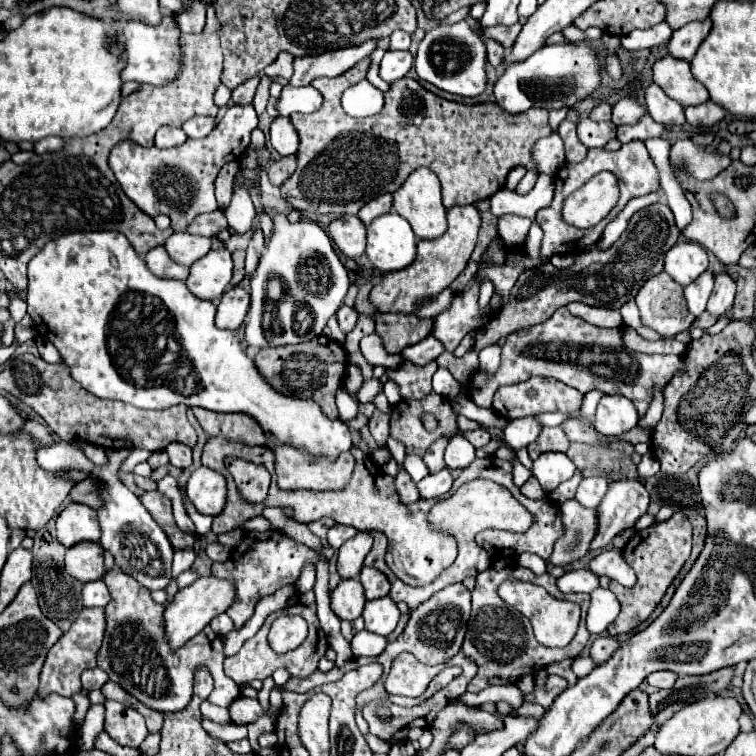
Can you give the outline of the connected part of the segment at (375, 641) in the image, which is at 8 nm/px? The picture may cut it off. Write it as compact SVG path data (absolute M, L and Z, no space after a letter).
M360 630L352 640L352 652L354 656L378 656L384 652L386 644L388 644L386 638L372 634L368 630Z

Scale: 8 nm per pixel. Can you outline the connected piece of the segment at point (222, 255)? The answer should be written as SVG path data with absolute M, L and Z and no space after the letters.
M214 248L204 258L190 266L190 276L186 280L188 290L202 298L212 300L222 296L232 278L232 258L228 248Z

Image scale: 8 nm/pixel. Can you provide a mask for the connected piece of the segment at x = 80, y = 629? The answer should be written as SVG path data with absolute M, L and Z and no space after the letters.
M84 608L78 616L78 620L74 620L74 624L70 626L68 632L62 634L62 638L50 648L46 662L42 666L40 672L40 688L38 688L38 696L48 696L48 694L60 694L60 696L74 696L82 690L80 684L80 674L88 668L96 666L96 654L100 650L102 644L102 636L106 630L106 616L104 616L104 608Z

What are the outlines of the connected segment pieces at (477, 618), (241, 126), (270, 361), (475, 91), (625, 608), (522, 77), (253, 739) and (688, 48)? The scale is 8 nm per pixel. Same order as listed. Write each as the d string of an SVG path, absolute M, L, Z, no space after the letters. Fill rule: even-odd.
M510 564L510 566L502 568L500 572L492 570L492 568L480 572L478 574L478 586L472 590L472 616L470 616L468 632L466 632L466 638L464 638L464 644L462 644L462 652L466 656L470 656L480 668L480 672L468 684L470 692L484 690L488 686L488 682L490 684L502 684L502 682L512 684L512 682L518 680L518 676L528 674L528 672L536 672L538 668L544 668L550 662L558 662L558 660L564 660L564 658L576 658L590 638L590 632L586 630L586 622L584 622L584 616L582 616L580 628L578 628L574 640L566 648L546 648L546 646L538 644L526 616L522 616L516 608L510 608L508 604L504 604L500 600L500 596L496 594L500 582L506 580L506 578L518 578L518 580L534 582L534 584L546 588L550 595L557 599L567 597L556 588L554 576L550 576L550 574L536 576L532 570L522 568L518 564Z
M252 104L230 106L214 132L206 138L192 140L188 138L182 146L160 150L156 146L144 148L132 140L118 142L110 152L110 168L120 182L124 194L148 216L166 214L172 220L174 232L184 232L188 224L204 214L218 208L214 196L214 180L222 164L228 158L238 158L246 152L250 144L250 134L258 126L258 116Z
M318 336L314 340L296 344L296 346L278 346L278 348L262 348L254 362L258 364L260 374L282 394L296 398L312 398L316 400L324 414L332 420L338 418L336 408L336 388L342 384L346 374L346 350L328 336Z
M468 22L456 24L438 24L436 28L428 30L422 42L418 44L418 52L414 58L416 74L434 84L436 88L458 94L464 98L476 98L486 88L486 44L482 36L470 28Z
M676 512L672 518L668 518L664 522L654 522L646 530L636 530L632 534L628 544L624 546L624 560L634 568L634 572L638 576L638 584L634 588L626 588L611 580L609 589L620 600L622 612L610 624L610 628L608 628L610 636L632 632L638 626L638 622L644 622L652 614L652 610L660 604L666 588L676 578L676 574L680 572L684 562L688 560L690 548L692 548L692 524L680 512Z
M562 42L544 46L534 52L530 58L510 64L494 84L496 104L510 114L526 112L528 108L546 108L558 110L562 106L574 108L578 102L590 98L602 84L604 66L600 62L598 50L594 50L588 42ZM536 86L538 86L538 100L536 100Z
M264 714L260 720L256 720L256 722L252 722L252 724L248 726L248 740L250 740L250 744L252 744L252 752L254 752L254 754L260 750L260 746L258 746L258 736L264 734L264 732L274 732L274 718L270 718L268 714Z
M706 18L702 22L690 22L690 24L682 26L670 38L670 44L668 44L670 54L676 56L676 58L682 58L682 60L692 60L692 56L696 54L698 46L702 44L702 40L708 36L710 30L712 30L712 20L710 18Z

